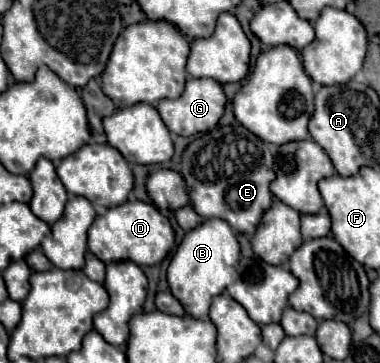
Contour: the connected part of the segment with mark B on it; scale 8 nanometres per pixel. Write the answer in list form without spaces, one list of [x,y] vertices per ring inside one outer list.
[[[207,219],[195,227],[195,231],[189,231],[175,251],[167,269],[169,289],[191,317],[205,317],[211,299],[221,295],[235,281],[239,259],[239,243],[229,223],[223,219]]]

